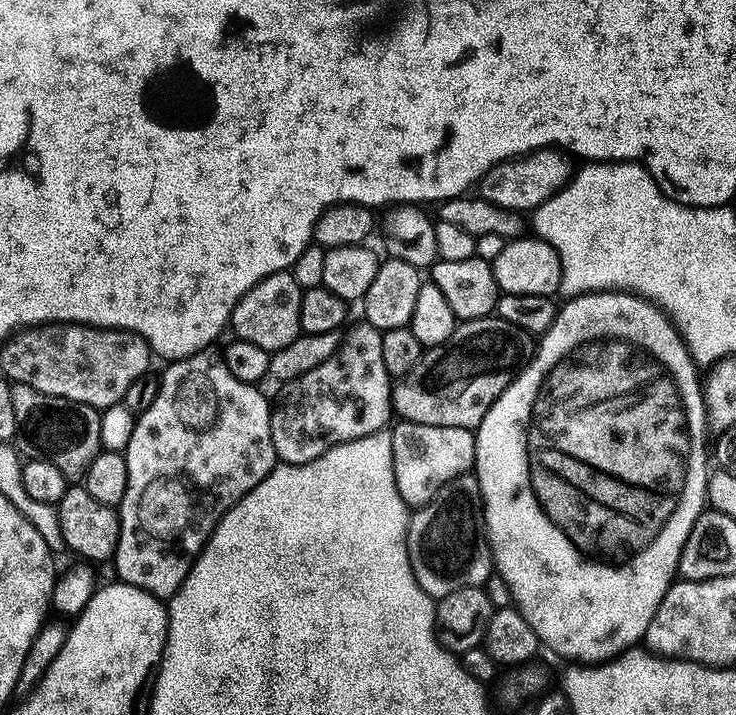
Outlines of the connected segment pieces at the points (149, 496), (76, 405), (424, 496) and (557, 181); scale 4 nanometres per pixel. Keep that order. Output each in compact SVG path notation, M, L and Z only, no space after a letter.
M197 354L195 356L185 356L182 360L171 361L167 365L164 377L160 380L160 389L155 389L154 395L148 401L143 412L136 416L136 425L130 434L128 447L123 450L124 461L126 462L126 494L121 498L118 511L120 514L120 537L116 543L114 553L114 565L121 581L137 584L140 588L147 589L161 598L171 598L182 582L186 574L192 568L192 562L200 554L205 540L212 535L216 529L216 521L241 500L262 478L266 478L272 473L272 469L278 463L278 457L274 450L272 441L272 431L270 422L272 421L272 409L270 400L263 396L256 384L248 384L245 380L239 380L230 374L230 370L224 364L223 359L216 360L209 354Z
M16 384L12 389L12 401L14 402L17 425L30 439L36 440L38 447L45 448L48 451L45 453L59 466L64 477L83 477L89 462L102 450L100 442L100 412L98 409L86 402L68 400L65 396L51 396L45 392L39 392L38 389L32 388L29 384Z
M400 420L391 425L392 461L394 462L394 482L398 486L398 494L413 509L428 504L454 478L473 471L476 463L476 437L473 429L458 426L430 426L416 421Z
M537 150L515 160L503 160L502 163L495 164L485 176L480 177L479 195L492 204L509 208L511 212L524 214L535 210L568 183L574 168L568 165L567 159L569 160L567 155L556 150Z

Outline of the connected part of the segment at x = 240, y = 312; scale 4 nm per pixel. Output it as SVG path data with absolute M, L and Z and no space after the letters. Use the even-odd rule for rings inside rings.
M279 270L269 272L260 277L247 289L244 295L234 305L230 328L237 337L254 342L254 346L264 348L274 354L297 341L296 335L301 335L300 326L300 293L299 282L291 271Z

